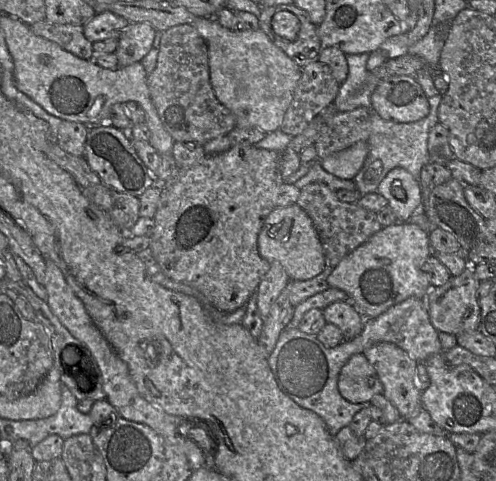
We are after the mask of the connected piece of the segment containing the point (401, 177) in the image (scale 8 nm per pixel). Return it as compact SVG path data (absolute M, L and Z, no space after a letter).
M406 169L390 170L380 182L377 193L384 196L399 222L408 222L411 216L422 209L422 193L419 181Z

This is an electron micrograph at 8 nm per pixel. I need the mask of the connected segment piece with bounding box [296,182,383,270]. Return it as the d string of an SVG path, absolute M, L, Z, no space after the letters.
M314 182L302 188L296 203L312 219L324 250L326 264L329 263L332 270L343 258L383 227L378 220L377 213L357 203L339 200L336 191L321 182Z

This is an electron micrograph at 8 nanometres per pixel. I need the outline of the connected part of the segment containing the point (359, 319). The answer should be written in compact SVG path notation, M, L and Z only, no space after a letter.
M333 302L322 311L326 323L336 325L341 330L345 341L356 338L363 331L365 318L359 315L348 302Z

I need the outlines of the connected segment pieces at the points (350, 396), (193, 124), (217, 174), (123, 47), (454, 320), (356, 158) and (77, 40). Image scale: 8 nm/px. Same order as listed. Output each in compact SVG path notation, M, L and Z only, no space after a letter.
M363 354L352 355L338 378L340 394L351 403L371 404L371 398L384 389L377 372Z
M180 24L177 26L173 26L162 32L161 40L159 44L159 53L157 58L157 64L153 72L148 75L147 80L148 88L150 91L150 97L152 102L157 110L159 118L167 130L167 132L171 135L174 141L182 142L182 143L196 143L204 146L207 142L219 138L225 135L228 135L235 127L236 127L236 117L235 115L224 105L222 104L218 98L216 97L214 90L212 88L210 82L210 73L209 73L209 60L208 60L208 47L205 40L198 33L197 29L193 24Z
M235 145L228 151L216 155L207 155L199 163L179 169L177 174L161 185L160 199L155 216L155 226L151 237L150 249L153 257L161 268L161 273L166 277L189 285L198 290L205 300L222 312L233 312L244 306L249 298L257 291L257 288L269 271L270 262L264 259L258 249L258 236L267 216L276 208L276 200L280 186L284 183L281 176L282 153L257 148L255 145Z
M146 22L129 23L118 39L118 67L141 62L153 47L156 30Z
M470 264L461 275L451 276L446 284L429 288L426 295L427 312L431 324L438 332L457 336L463 332L480 331L479 283L480 280L476 277Z
M358 141L350 147L322 159L321 164L327 172L341 179L354 180L362 169L368 153L368 142Z
M44 19L30 25L30 29L36 35L57 43L79 58L94 60L92 43L85 37L81 25L57 24Z

